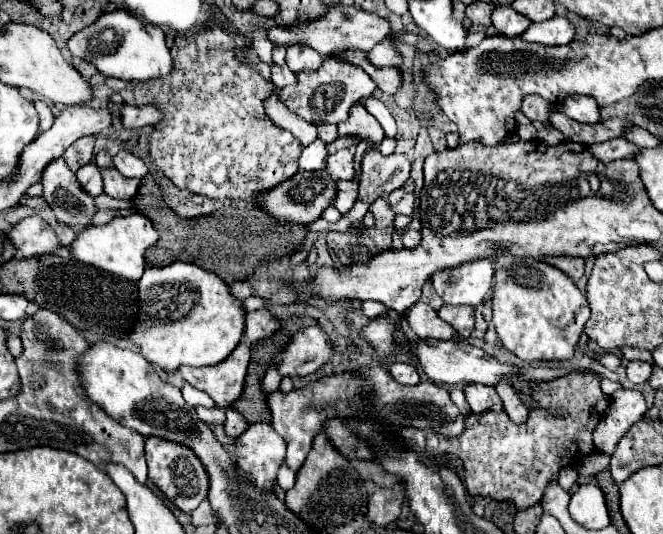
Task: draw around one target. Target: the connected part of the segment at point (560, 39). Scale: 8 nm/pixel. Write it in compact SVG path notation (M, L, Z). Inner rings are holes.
M554 16L550 20L530 24L530 28L522 34L522 38L528 42L538 42L548 46L568 44L574 40L574 36L576 36L574 24L566 16Z

